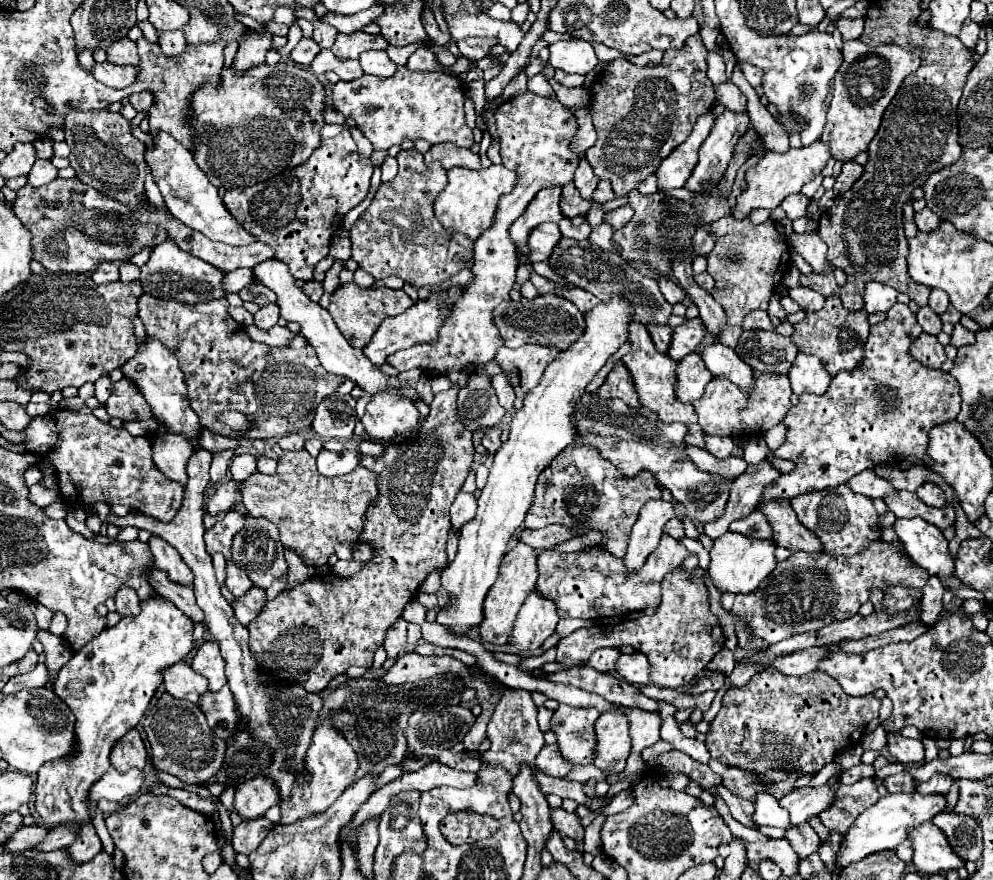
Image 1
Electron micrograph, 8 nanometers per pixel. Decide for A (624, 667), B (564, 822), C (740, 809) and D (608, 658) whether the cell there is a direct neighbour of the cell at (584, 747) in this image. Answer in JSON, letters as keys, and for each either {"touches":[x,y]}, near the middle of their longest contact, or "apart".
{"A":"apart","B":"apart","C":"apart","D":"apart"}

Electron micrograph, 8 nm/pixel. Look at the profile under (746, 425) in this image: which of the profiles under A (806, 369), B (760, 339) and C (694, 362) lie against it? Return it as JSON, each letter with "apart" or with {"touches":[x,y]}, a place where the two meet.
{"A":{"touches":[790,383]},"B":{"touches":[770,372]},"C":{"touches":[703,391]}}

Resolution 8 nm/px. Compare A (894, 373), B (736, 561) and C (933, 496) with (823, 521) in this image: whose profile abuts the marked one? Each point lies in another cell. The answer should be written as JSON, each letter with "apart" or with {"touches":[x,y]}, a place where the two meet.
{"A":{"touches":[817,490]},"B":"apart","C":"apart"}

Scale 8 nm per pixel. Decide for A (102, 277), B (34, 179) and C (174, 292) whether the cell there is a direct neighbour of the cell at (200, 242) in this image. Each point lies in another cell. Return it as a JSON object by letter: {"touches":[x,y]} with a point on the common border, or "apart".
{"A":{"touches":[104,262]},"B":{"touches":[43,185]},"C":{"touches":[196,256]}}

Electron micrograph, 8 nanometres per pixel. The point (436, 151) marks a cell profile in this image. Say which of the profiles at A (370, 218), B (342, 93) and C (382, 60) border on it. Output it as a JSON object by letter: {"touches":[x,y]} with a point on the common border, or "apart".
{"A":{"touches":[434,162]},"B":{"touches":[452,143]},"C":"apart"}

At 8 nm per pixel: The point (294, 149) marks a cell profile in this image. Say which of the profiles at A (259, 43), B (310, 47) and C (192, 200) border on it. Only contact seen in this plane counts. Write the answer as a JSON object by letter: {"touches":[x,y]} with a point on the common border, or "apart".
{"A":{"touches":[246,70]},"B":{"touches":[297,62]},"C":{"touches":[205,172]}}

